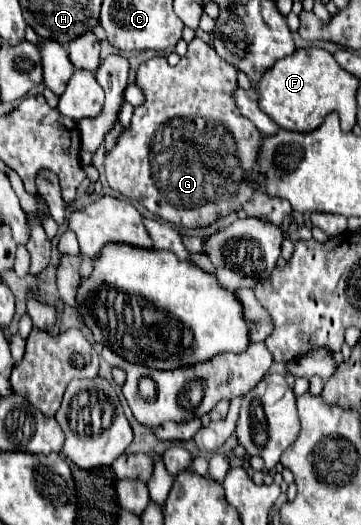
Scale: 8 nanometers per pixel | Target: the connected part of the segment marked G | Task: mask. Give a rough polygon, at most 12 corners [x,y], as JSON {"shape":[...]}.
{"shape":[[201,38],[137,68],[107,182],[165,222],[291,220],[237,68]]}

